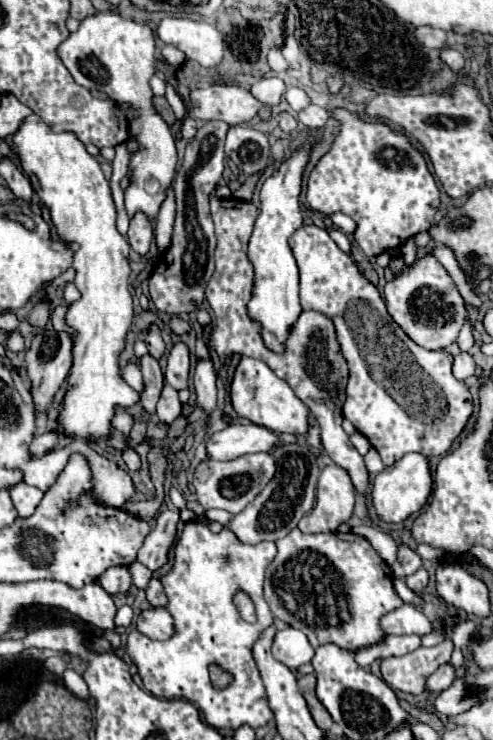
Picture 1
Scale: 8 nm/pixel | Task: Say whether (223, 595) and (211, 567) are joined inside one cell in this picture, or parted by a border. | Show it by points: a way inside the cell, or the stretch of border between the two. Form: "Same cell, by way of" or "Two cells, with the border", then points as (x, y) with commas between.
Same cell, by way of (215, 581)

